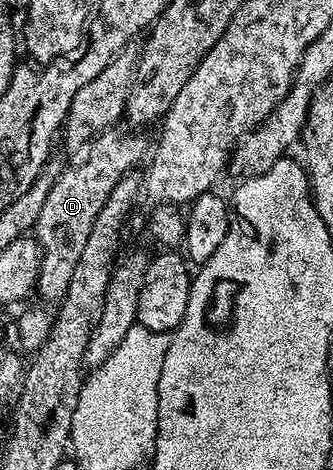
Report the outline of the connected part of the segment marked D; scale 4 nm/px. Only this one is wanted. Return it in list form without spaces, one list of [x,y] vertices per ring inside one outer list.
[[[121,128],[104,130],[98,138],[92,138],[81,147],[76,155],[77,162],[70,166],[68,163],[55,184],[51,184],[51,193],[47,195],[35,227],[35,237],[41,248],[41,267],[35,294],[43,301],[60,304],[65,299],[75,264],[79,264],[79,256],[87,245],[87,236],[91,236],[91,224],[95,224],[95,218],[103,212],[103,206],[122,176],[130,173],[141,157],[146,157],[147,146],[145,150],[144,140],[137,135],[140,133],[129,133],[133,134],[124,134]]]

